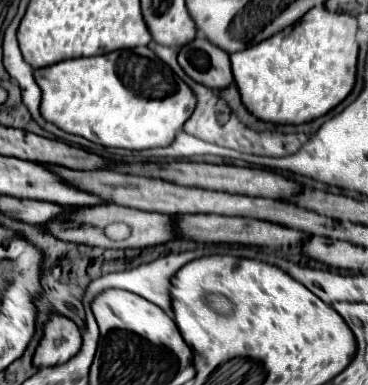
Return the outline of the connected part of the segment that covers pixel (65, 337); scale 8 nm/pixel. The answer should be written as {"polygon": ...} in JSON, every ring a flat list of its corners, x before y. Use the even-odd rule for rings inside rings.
{"polygon":[[53,312,43,328,43,338,35,350,33,364,57,366,73,358,81,348,81,332,73,320]]}

